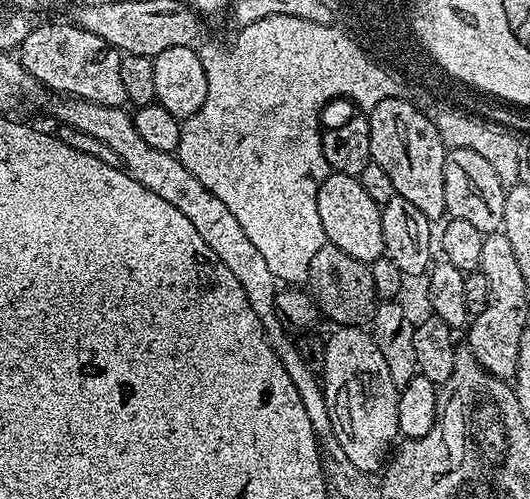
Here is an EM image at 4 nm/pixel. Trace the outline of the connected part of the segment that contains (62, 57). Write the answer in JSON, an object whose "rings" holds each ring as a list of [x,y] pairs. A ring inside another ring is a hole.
{"rings":[[[74,22],[32,27],[17,49],[17,59],[25,71],[33,74],[33,78],[52,93],[115,108],[123,108],[128,103],[121,82],[120,55],[119,49],[97,38],[97,34],[89,34],[89,30],[77,27]]]}

